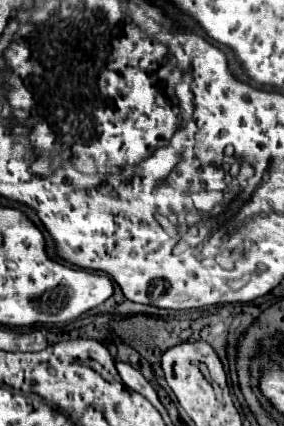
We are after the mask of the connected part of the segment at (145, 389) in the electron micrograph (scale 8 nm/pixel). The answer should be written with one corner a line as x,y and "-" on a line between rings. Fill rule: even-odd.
117,363
115,367
117,367
119,377
123,379
123,383
125,383
127,387
131,387
133,391
145,395
151,403
159,403
155,389
149,385
149,381
147,381
147,379
145,379
137,369
133,369
129,363

